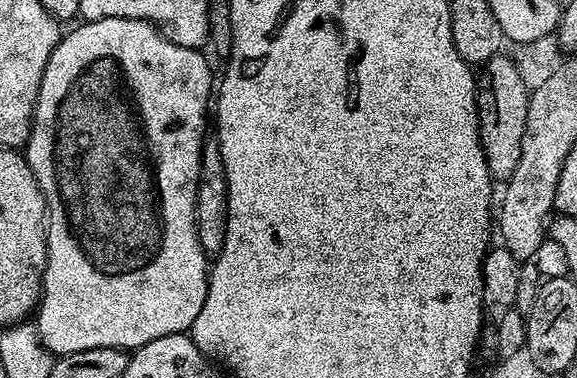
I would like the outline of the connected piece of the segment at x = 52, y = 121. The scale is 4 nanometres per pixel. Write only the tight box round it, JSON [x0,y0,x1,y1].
[23,18,215,356]

